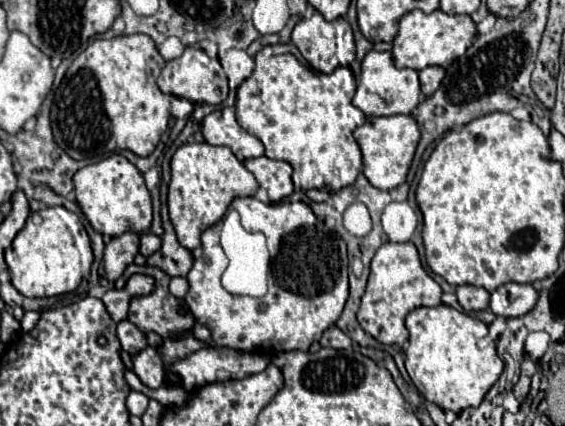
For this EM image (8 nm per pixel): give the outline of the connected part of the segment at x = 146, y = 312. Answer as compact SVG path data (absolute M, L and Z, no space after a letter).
M131 264L131 266L125 268L123 276L121 276L115 284L125 284L127 278L129 278L131 274L137 274L137 272L153 276L153 278L157 280L157 286L155 286L155 290L153 290L149 296L141 296L141 298L133 298L133 300L131 300L129 318L127 318L127 320L133 322L143 334L147 334L147 332L157 332L161 338L179 338L179 336L183 336L185 332L189 332L189 330L193 328L193 324L195 324L195 318L193 318L193 314L187 310L185 300L175 298L175 296L169 292L169 280L171 280L171 278L169 278L163 270L159 270L159 268L155 268L155 266L147 266L147 264L145 264L145 266Z

